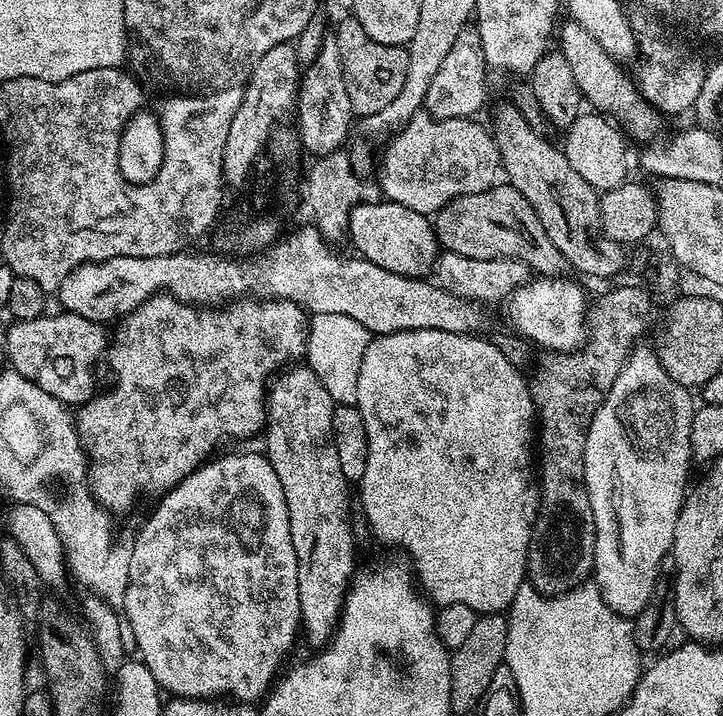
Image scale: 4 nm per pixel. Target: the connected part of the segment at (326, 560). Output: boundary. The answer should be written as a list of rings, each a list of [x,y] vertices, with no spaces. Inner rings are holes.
[[[300,366],[285,367],[271,381],[266,397],[266,455],[270,466],[274,466],[274,474],[278,474],[278,482],[282,482],[282,494],[286,494],[290,534],[294,542],[294,554],[298,558],[298,602],[302,636],[313,644],[313,649],[320,650],[336,631],[340,611],[344,609],[344,599],[358,563],[356,564],[356,544],[352,541],[352,520],[348,517],[350,481],[342,474],[342,465],[338,462],[338,446],[334,446],[332,427],[337,403],[309,367],[296,367]]]

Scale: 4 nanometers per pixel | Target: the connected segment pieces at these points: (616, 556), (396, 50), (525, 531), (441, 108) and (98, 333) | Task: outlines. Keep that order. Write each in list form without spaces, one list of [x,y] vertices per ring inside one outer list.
[[[637,346],[632,349],[620,373],[614,378],[614,384],[610,386],[606,398],[596,408],[594,418],[588,427],[586,446],[584,447],[584,485],[588,491],[588,501],[592,511],[592,525],[596,531],[592,571],[594,573],[594,583],[599,588],[606,606],[610,606],[610,610],[614,610],[619,616],[634,618],[646,606],[646,602],[650,602],[650,598],[656,593],[656,582],[662,575],[660,563],[666,560],[666,557],[672,551],[674,526],[678,526],[678,514],[682,510],[686,489],[689,487],[688,467],[694,464],[692,455],[692,413],[694,403],[692,404],[692,396],[693,393],[689,389],[683,388],[678,382],[674,382],[674,378],[670,378],[670,374],[666,374],[662,362],[656,357],[655,347],[648,346],[648,348],[643,348],[643,346]]]
[[[347,19],[337,26],[334,39],[338,58],[342,58],[342,74],[350,94],[350,106],[357,117],[367,118],[370,114],[391,108],[398,90],[402,90],[402,82],[406,80],[408,49],[398,44],[374,42],[374,38],[366,34],[364,21]]]
[[[406,330],[390,332],[385,336],[373,335],[369,339],[362,355],[361,369],[358,370],[355,401],[357,410],[362,414],[362,422],[366,422],[368,439],[366,474],[362,474],[358,488],[360,508],[364,511],[373,534],[384,544],[404,548],[414,569],[415,579],[431,603],[433,600],[436,606],[461,604],[470,606],[470,610],[477,614],[500,614],[509,608],[514,594],[518,594],[518,590],[526,582],[528,547],[532,541],[532,528],[536,524],[536,512],[540,508],[540,490],[534,479],[533,448],[534,425],[537,423],[538,413],[526,376],[508,361],[508,356],[502,349],[495,348],[490,341],[479,340],[480,338],[476,334],[446,330]]]
[[[474,26],[464,28],[454,38],[454,46],[450,46],[450,54],[442,58],[438,66],[438,74],[430,82],[430,90],[426,90],[424,108],[429,116],[436,120],[446,118],[472,118],[484,104],[488,96],[488,88],[484,83],[490,77],[490,69],[482,54],[482,42],[478,30]]]
[[[64,312],[60,316],[45,314],[33,320],[17,320],[9,327],[8,337],[6,338],[7,359],[13,360],[13,365],[26,367],[26,375],[29,380],[34,381],[46,394],[54,394],[62,403],[69,406],[79,406],[92,399],[97,391],[96,363],[101,363],[106,349],[110,343],[110,332],[105,325],[96,324],[90,318],[82,318],[73,312]]]

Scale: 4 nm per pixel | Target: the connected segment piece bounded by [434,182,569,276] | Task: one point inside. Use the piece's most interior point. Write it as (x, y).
(497, 223)

